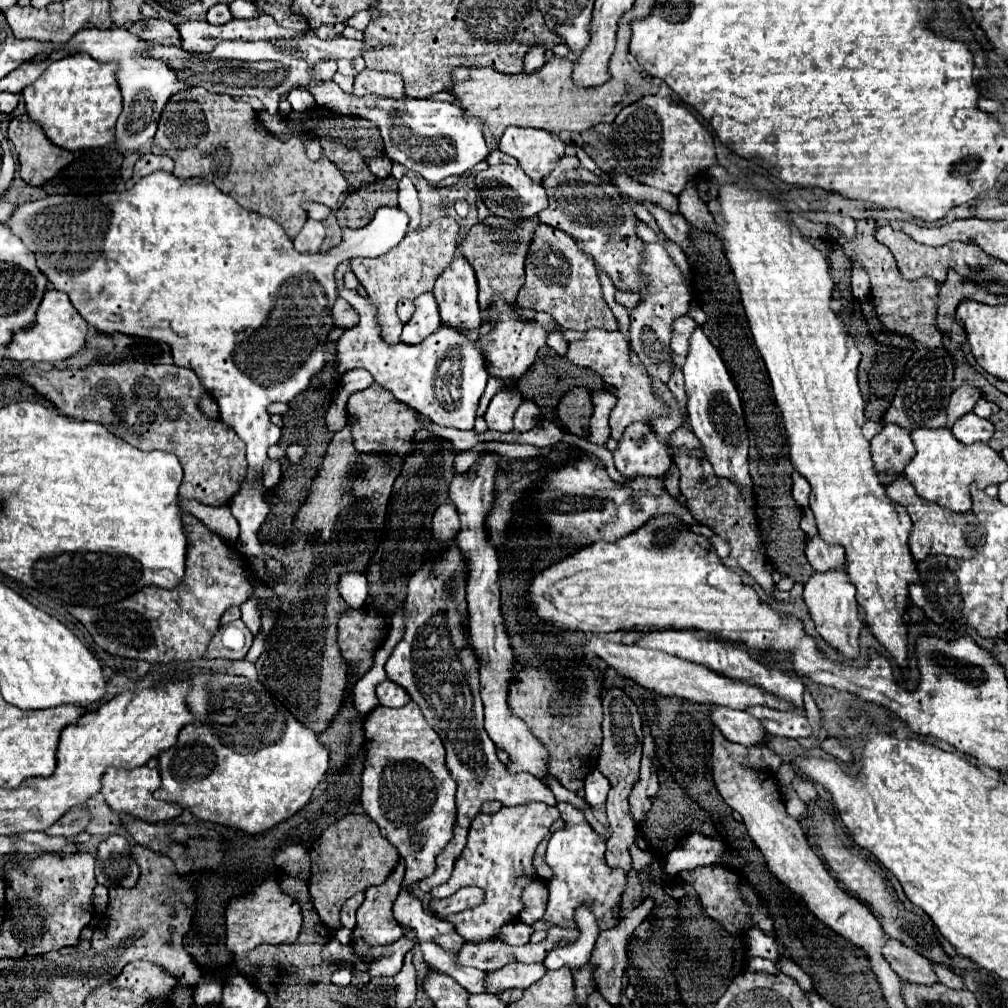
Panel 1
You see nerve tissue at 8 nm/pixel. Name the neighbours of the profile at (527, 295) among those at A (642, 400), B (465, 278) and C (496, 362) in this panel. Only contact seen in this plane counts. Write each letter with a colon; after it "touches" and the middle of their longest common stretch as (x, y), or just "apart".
A: touches (602, 328)
B: apart
C: touches (559, 324)

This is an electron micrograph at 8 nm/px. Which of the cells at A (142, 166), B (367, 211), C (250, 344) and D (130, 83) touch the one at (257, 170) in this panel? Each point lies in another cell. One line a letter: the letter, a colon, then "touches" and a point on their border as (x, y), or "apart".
A: touches (168, 156)
B: touches (341, 199)
C: touches (236, 201)
D: touches (158, 122)

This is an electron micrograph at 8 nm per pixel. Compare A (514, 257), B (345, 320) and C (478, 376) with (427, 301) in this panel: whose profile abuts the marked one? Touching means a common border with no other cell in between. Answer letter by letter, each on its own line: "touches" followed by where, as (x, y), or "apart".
A: apart
B: apart
C: touches (423, 340)

